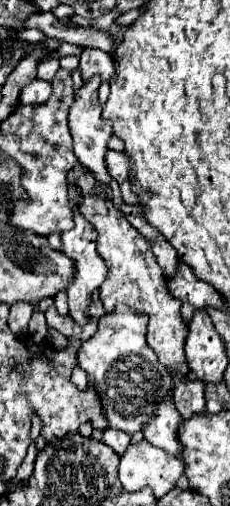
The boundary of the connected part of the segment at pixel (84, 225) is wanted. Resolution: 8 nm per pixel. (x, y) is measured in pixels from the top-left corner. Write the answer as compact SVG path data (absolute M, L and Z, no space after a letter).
M69 183L69 201L71 201L71 207L73 207L73 221L75 221L75 227L61 233L61 241L63 241L63 255L67 255L69 259L75 261L75 275L71 279L71 283L67 285L67 297L69 297L69 313L71 317L79 323L79 325L87 325L89 323L89 315L85 313L85 309L89 307L89 297L91 293L101 287L101 283L107 279L107 265L105 261L97 255L97 249L95 249L95 241L97 241L97 231L93 229L93 225L79 213L79 205L81 205L81 195L79 195L79 189Z

